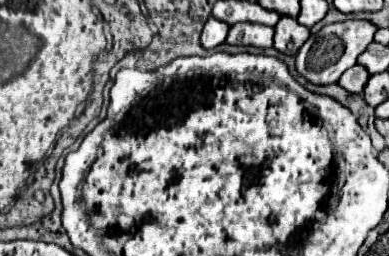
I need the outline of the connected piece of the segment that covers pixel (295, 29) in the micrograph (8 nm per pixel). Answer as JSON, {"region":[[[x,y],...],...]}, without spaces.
{"region":[[[281,17],[275,25],[275,49],[285,55],[297,55],[301,45],[307,41],[309,29],[301,27],[297,19]]]}

